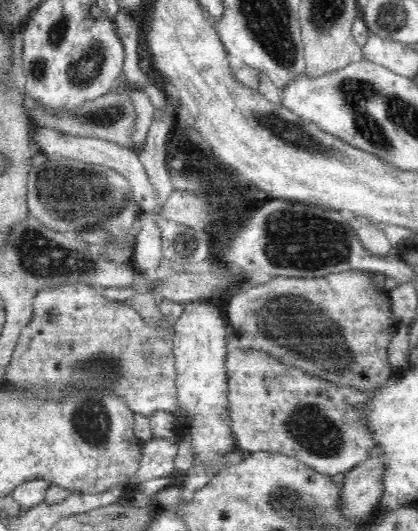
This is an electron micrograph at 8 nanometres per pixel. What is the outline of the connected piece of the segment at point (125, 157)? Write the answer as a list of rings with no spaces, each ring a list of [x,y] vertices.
[[[46,127],[32,128],[31,140],[33,143],[33,152],[43,153],[50,159],[72,158],[72,160],[79,160],[83,163],[90,164],[103,164],[104,166],[117,170],[123,174],[128,183],[130,183],[131,200],[136,202],[143,212],[154,213],[159,204],[158,193],[154,191],[154,186],[148,179],[148,173],[144,165],[140,162],[139,155],[128,147],[120,147],[112,142],[104,141],[101,139],[94,139],[89,137],[78,137],[60,133],[56,129]]]

